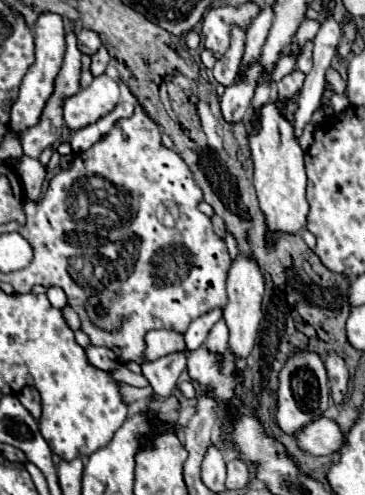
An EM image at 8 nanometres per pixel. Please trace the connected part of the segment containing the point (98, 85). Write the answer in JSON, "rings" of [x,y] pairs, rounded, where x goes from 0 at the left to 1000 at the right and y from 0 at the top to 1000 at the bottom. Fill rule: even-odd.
{"rings":[[[282,147],[260,156],[238,180],[222,180],[178,208],[178,248],[195,265],[211,265],[304,228],[321,204],[326,168]]]}

